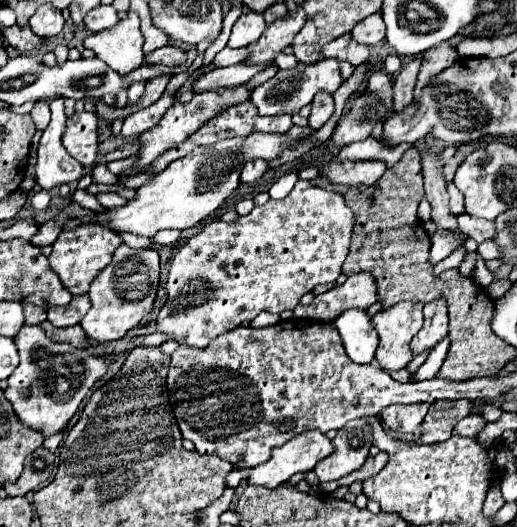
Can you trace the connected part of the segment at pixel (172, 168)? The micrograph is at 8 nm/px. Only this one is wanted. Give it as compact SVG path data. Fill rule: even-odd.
M250 133L248 137L234 137L222 143L214 143L204 149L198 147L182 159L172 161L152 181L136 189L136 197L126 205L108 209L108 227L114 231L128 231L134 235L152 237L162 229L186 229L200 223L204 217L214 213L226 197L240 183L240 171L246 161L264 159L274 161L286 147L298 147L306 139L290 139L288 133Z

